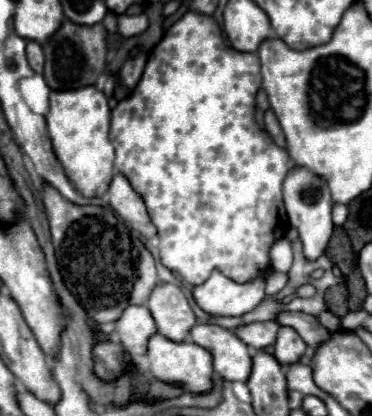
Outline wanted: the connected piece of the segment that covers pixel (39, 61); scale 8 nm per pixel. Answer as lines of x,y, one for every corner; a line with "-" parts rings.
28,41
28,45
26,45
26,57
28,57
30,67
36,73
44,71
44,51
42,51
42,45
38,45
34,41

